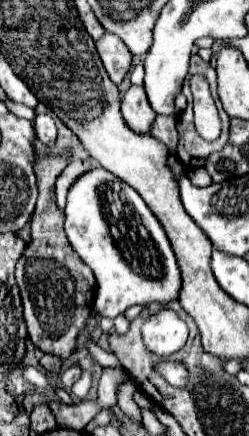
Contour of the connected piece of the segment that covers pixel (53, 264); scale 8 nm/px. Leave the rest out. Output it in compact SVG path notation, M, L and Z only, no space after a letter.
M70 150L62 154L36 154L34 156L34 174L38 178L38 204L30 220L30 242L16 264L16 282L20 288L28 336L36 348L46 354L56 354L68 358L76 346L78 330L86 326L86 320L92 314L96 280L92 270L80 262L78 254L72 250L64 234L64 212L56 204L54 182L62 170L70 164Z

